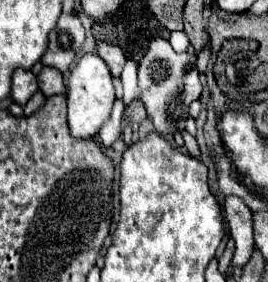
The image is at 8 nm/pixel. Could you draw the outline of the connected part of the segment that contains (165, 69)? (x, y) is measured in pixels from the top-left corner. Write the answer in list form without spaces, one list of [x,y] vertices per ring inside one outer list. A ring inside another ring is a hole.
[[[155,38],[149,44],[149,50],[139,64],[139,88],[141,102],[145,104],[147,114],[159,134],[183,132],[185,120],[189,118],[189,104],[201,96],[201,80],[195,62],[195,54],[177,54],[163,38]]]

